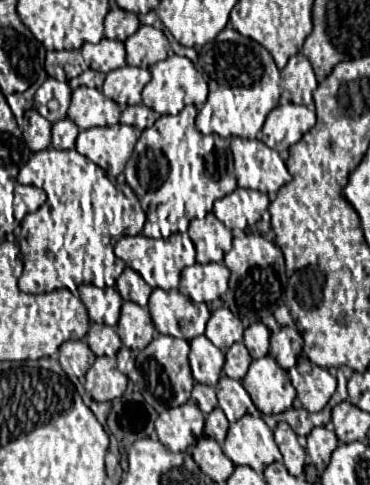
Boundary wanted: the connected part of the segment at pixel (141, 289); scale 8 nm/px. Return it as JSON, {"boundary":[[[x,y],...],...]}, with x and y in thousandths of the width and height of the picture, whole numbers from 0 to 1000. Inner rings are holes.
{"boundary":[[[341,553],[330,561],[330,569],[314,581],[319,602],[330,610],[330,619],[351,619],[378,627],[384,635],[400,631],[400,614],[411,606],[411,594],[384,577],[384,569],[373,561],[362,561],[357,553]]]}

